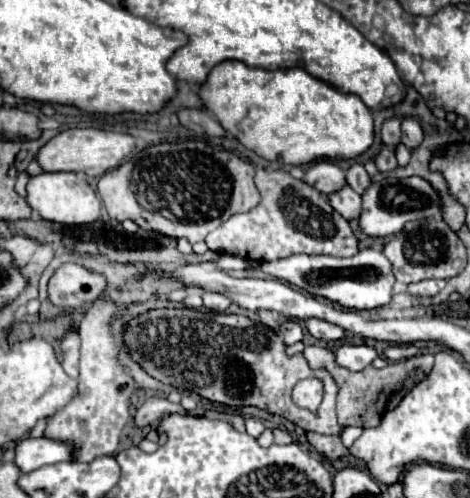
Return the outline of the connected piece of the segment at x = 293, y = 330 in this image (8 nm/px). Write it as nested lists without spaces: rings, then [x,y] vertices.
[[[285,321],[279,327],[279,335],[285,341],[285,345],[293,345],[297,341],[303,341],[303,329],[297,321]]]

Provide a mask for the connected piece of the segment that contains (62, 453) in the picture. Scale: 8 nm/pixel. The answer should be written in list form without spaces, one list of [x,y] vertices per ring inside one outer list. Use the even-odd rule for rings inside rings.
[[[27,437],[15,445],[15,465],[21,473],[35,471],[43,465],[53,465],[61,461],[69,461],[73,455],[73,447],[61,441],[51,439],[33,439]]]

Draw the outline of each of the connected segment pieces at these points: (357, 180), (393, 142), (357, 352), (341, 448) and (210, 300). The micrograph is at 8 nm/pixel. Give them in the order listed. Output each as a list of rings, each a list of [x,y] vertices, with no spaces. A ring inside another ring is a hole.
[[[355,163],[355,165],[349,167],[349,171],[347,171],[347,183],[349,183],[349,187],[351,187],[355,193],[363,195],[365,189],[371,185],[371,179],[369,179],[365,167],[359,165],[359,163]]]
[[[395,117],[385,121],[383,129],[381,129],[381,139],[389,149],[395,151],[395,147],[401,143],[401,121]]]
[[[341,345],[335,349],[335,361],[337,365],[345,367],[345,369],[353,369],[353,371],[361,371],[367,365],[371,365],[371,361],[379,357],[379,353],[371,347],[371,345]]]
[[[307,431],[307,441],[327,459],[339,459],[349,455],[347,447],[341,443],[341,439],[337,435],[319,435],[319,433],[311,433]]]
[[[205,291],[205,293],[203,293],[203,305],[205,305],[209,311],[215,311],[215,313],[219,313],[219,311],[225,311],[225,309],[231,305],[231,301],[229,301],[227,297],[219,295],[219,293]]]

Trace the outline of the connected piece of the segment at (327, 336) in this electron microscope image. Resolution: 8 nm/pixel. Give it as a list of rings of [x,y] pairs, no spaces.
[[[307,319],[307,329],[319,341],[339,341],[345,337],[345,329],[321,319]]]

